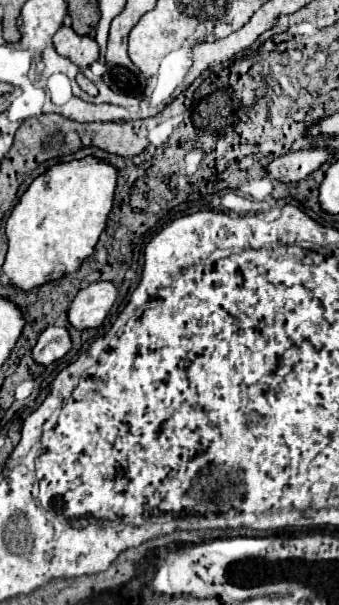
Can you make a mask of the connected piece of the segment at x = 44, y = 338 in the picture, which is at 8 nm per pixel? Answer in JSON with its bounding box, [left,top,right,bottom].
[32,325,72,365]

